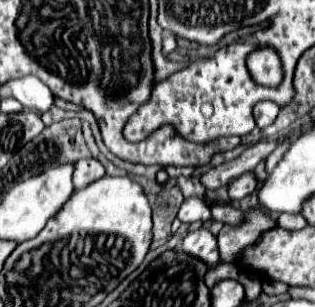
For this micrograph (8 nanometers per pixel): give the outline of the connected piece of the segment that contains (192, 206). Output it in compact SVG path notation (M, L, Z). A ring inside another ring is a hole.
M187 199L183 201L181 209L179 209L179 221L181 223L193 223L193 221L213 221L209 205L201 199Z

